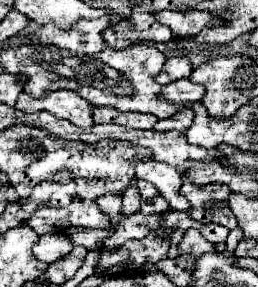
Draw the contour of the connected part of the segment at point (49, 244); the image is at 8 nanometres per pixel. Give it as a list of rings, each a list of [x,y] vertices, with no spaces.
[[[55,232],[55,234],[43,234],[39,238],[39,244],[35,246],[35,256],[45,262],[45,264],[51,264],[63,256],[67,256],[69,252],[73,250],[69,238],[61,232]]]

